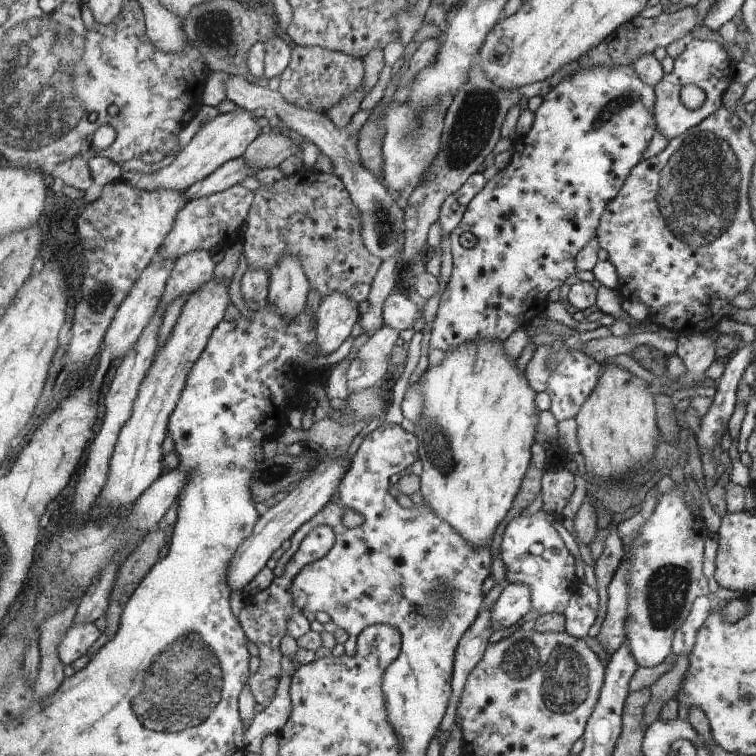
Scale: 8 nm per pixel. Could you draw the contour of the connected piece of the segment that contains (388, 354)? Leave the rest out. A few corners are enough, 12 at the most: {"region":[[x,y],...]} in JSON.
{"region":[[384,325],[347,372],[348,395],[387,379],[399,329]]}

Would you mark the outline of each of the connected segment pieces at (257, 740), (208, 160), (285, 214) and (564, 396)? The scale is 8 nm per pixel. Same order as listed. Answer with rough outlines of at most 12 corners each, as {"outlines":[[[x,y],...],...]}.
{"outlines":[[[279,676],[269,706],[255,714],[245,733],[247,750],[261,754],[269,734],[289,720],[292,676]],[[237,107],[201,124],[170,165],[122,179],[186,191],[245,156],[264,120]],[[315,170],[254,191],[247,269],[299,257],[321,296],[370,298],[345,183]],[[571,350],[551,374],[549,410],[576,418],[605,364]]]}

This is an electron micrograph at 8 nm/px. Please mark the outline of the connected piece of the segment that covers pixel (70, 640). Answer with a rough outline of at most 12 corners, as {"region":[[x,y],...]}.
{"region":[[96,623],[73,625],[59,647],[64,664],[88,654],[101,635]]}

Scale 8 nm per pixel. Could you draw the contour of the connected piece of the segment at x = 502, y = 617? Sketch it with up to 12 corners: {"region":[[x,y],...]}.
{"region":[[508,583],[493,605],[495,630],[532,611],[532,590]]}

